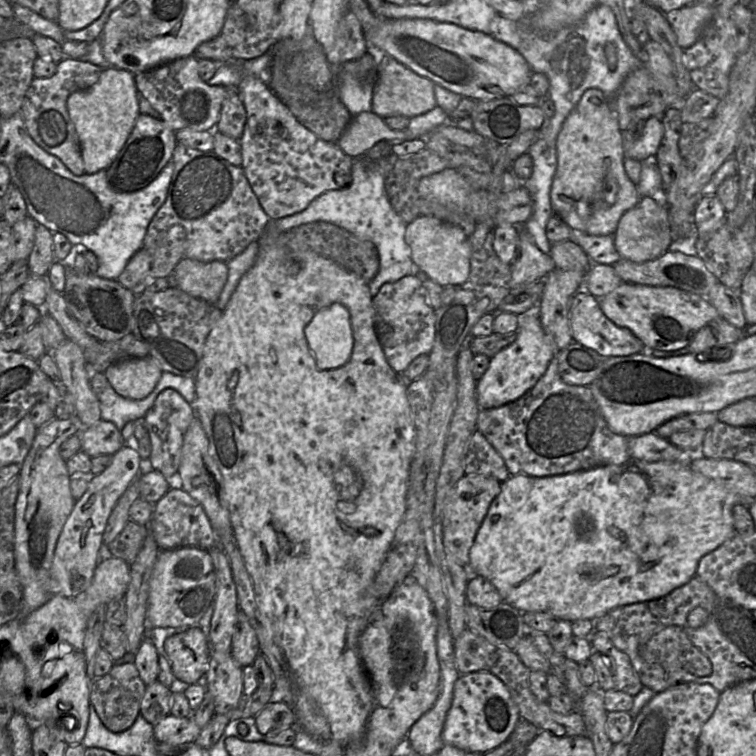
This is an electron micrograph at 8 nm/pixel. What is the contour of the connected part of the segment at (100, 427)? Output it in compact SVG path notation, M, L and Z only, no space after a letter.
M105 420L83 429L79 434L82 450L90 457L114 455L126 444L116 425Z

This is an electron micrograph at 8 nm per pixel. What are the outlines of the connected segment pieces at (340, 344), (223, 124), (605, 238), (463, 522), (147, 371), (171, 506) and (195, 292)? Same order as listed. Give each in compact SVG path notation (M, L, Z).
M334 303L317 311L304 334L320 370L339 368L350 359L354 338L350 314L344 305Z
M229 89L222 103L216 130L238 141L243 134L246 119L247 112L239 94L235 89Z
M571 230L569 240L578 244L593 264L613 265L621 259L614 245L614 235L587 235Z
M465 474L454 487L446 508L445 546L455 560L465 567L469 565L469 553L476 534L492 501L501 491L501 483L491 476Z
M147 356L121 360L102 373L119 395L131 400L141 400L154 390L163 371L152 357Z
M170 488L154 504L149 530L161 550L186 546L210 550L216 545L216 537L203 506L182 488Z
M183 257L176 265L171 281L189 295L215 304L228 278L227 262L202 262Z

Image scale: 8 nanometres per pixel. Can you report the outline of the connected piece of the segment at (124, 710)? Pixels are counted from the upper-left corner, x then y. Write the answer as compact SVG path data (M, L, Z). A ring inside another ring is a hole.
M129 654L123 661L113 665L110 671L91 682L90 704L94 707L104 726L112 732L123 732L130 728L140 714L140 705L145 694L145 683Z

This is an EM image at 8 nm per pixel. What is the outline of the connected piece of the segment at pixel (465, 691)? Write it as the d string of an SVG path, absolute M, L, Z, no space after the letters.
M487 671L460 674L444 722L442 741L467 752L483 754L505 742L520 719L508 688L497 676Z

